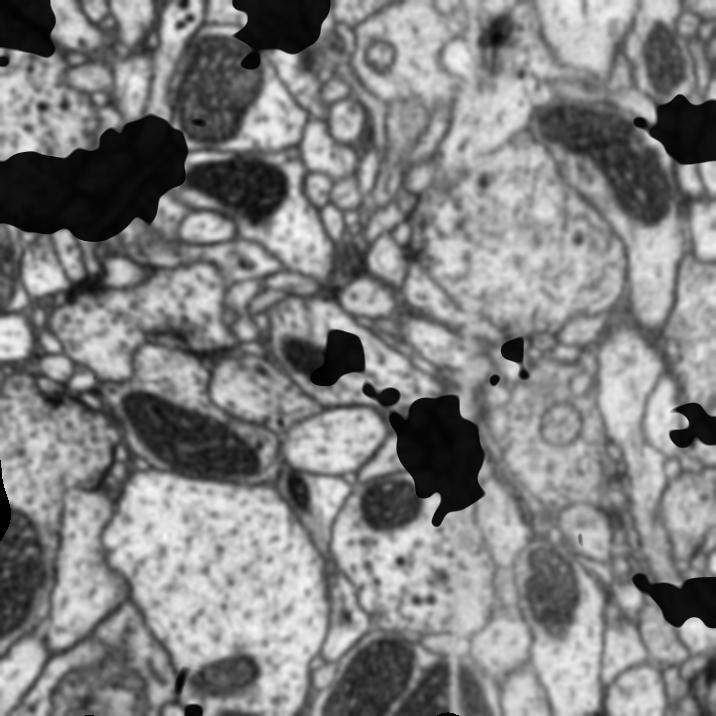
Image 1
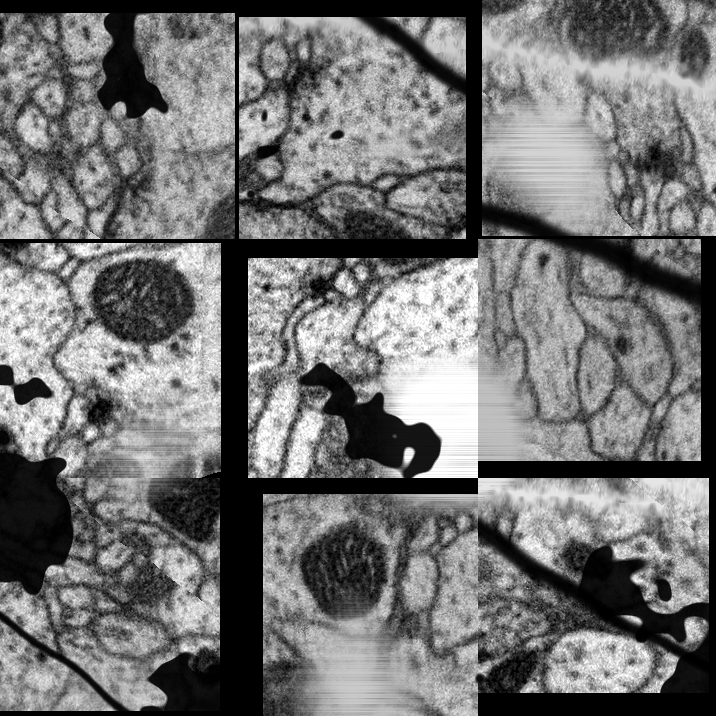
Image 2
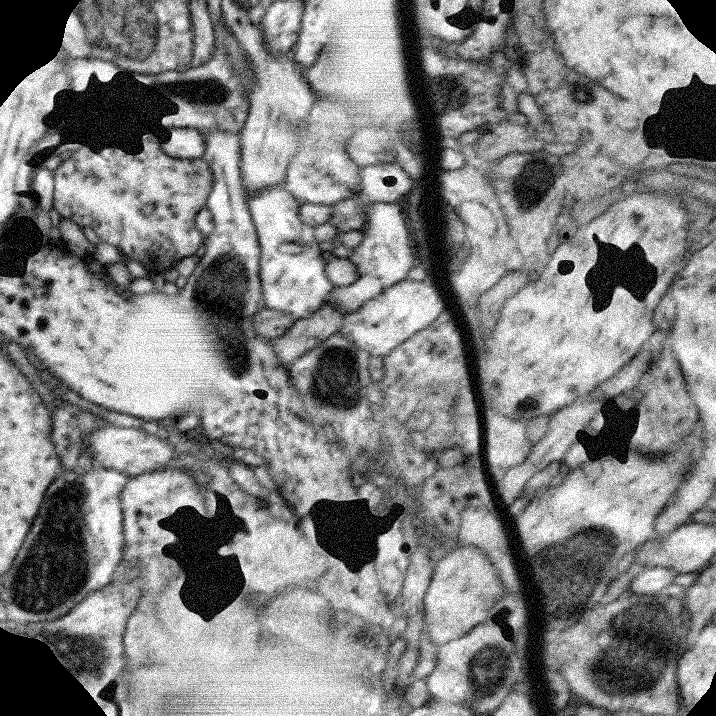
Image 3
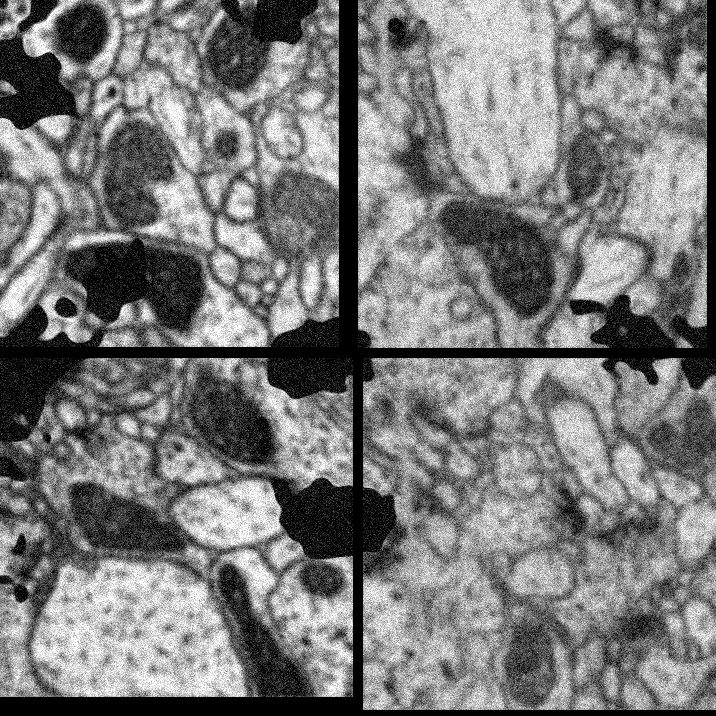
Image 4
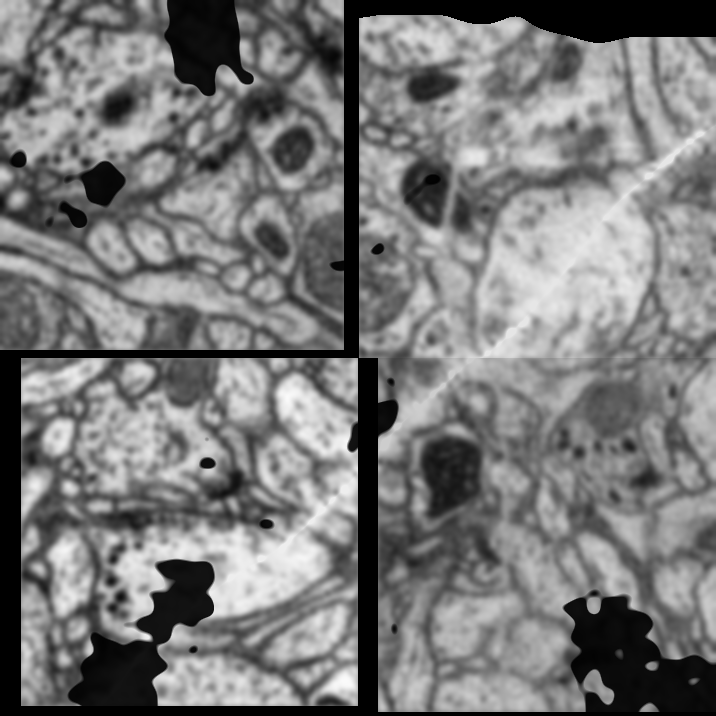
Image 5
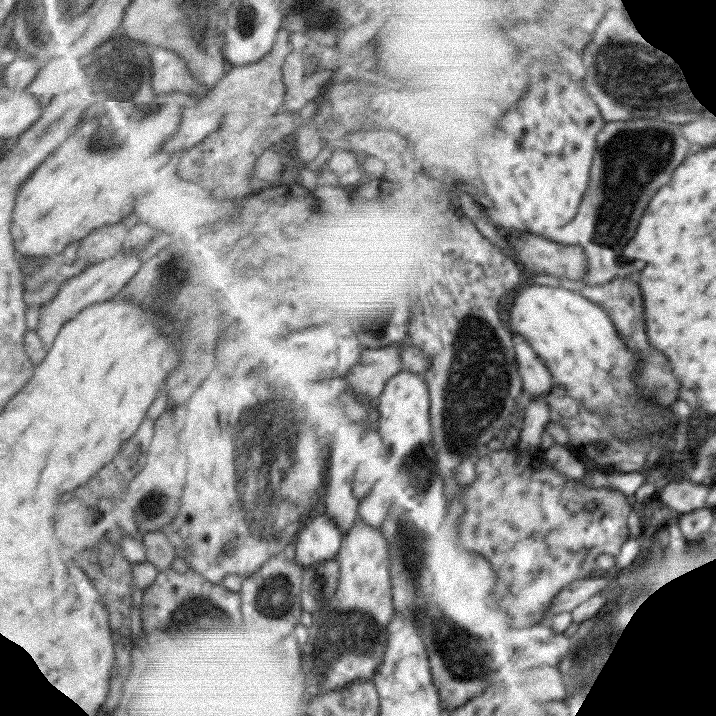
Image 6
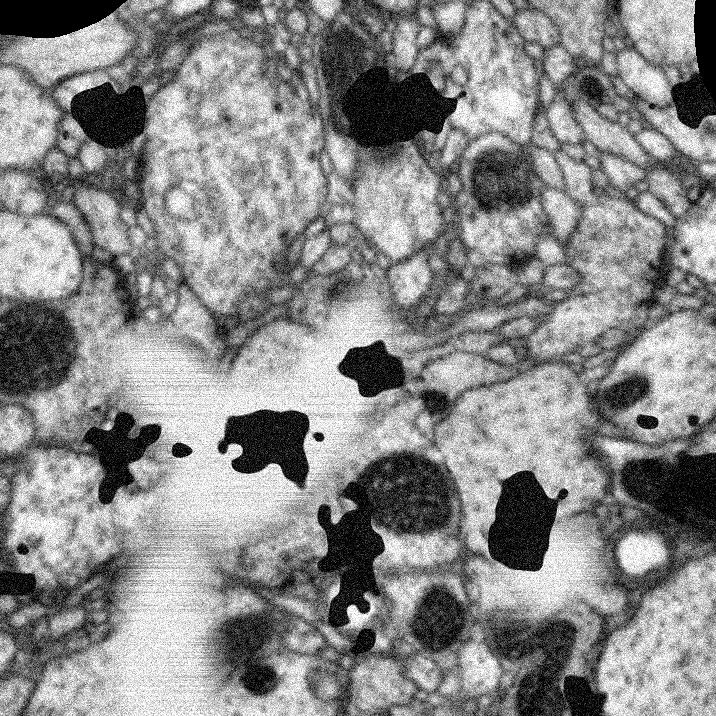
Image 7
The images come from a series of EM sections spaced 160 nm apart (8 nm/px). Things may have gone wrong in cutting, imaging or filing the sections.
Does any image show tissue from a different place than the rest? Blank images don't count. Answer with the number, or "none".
7

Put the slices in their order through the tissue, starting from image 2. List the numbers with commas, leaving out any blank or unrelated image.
2, 1, 4, 6, 3, 5

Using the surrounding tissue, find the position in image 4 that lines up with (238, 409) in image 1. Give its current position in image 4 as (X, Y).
(162, 479)

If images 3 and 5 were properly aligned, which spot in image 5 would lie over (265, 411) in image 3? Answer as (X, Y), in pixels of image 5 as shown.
(419, 517)

